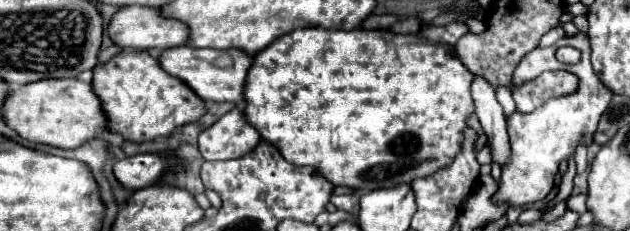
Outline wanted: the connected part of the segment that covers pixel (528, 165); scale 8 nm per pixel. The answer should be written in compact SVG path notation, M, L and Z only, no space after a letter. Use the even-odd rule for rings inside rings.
M579 33L571 39L561 39L561 41L557 41L557 45L553 45L549 49L533 49L517 65L513 73L513 85L520 86L533 80L541 75L543 70L571 71L579 77L581 85L579 85L577 93L573 93L573 97L559 97L553 101L547 101L543 107L535 109L533 113L513 111L507 117L511 155L509 155L509 163L505 163L501 169L499 189L493 195L495 203L507 203L509 207L523 207L523 205L543 201L553 189L553 181L555 181L559 163L565 161L571 153L575 153L575 147L581 139L587 145L593 143L591 139L593 139L593 131L597 131L597 121L601 119L601 113L605 113L605 109L613 97L613 93L609 93L609 89L605 89L605 85L601 85L601 81L597 81L597 75L593 73L593 67L589 61L589 39L585 37L585 33ZM565 45L581 51L579 63L567 65L567 63L557 61L555 51Z

